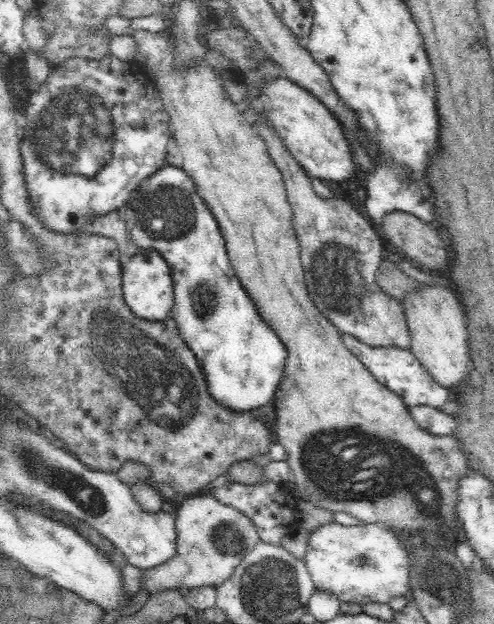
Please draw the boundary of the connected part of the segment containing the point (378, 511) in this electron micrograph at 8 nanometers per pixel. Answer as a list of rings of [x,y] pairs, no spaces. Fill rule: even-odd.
[[[165,30],[163,32],[157,32],[157,34],[148,31],[135,31],[132,36],[135,38],[135,41],[137,41],[137,55],[139,55],[139,59],[141,59],[137,62],[146,74],[149,74],[149,77],[154,80],[154,83],[157,84],[157,92],[162,102],[164,102],[164,109],[167,111],[167,114],[170,114],[173,137],[176,139],[177,147],[182,155],[182,169],[193,178],[197,193],[199,193],[201,199],[205,201],[207,208],[209,208],[214,220],[217,222],[221,236],[225,241],[225,248],[230,264],[235,269],[235,274],[241,285],[243,285],[245,293],[249,294],[249,297],[253,300],[253,303],[255,303],[255,307],[257,307],[257,311],[261,313],[261,317],[271,325],[271,329],[277,333],[277,336],[283,341],[283,345],[285,345],[287,349],[287,360],[285,360],[283,376],[281,376],[281,382],[279,382],[279,386],[277,386],[277,390],[275,390],[273,396],[274,406],[277,406],[277,423],[274,428],[277,432],[278,443],[287,451],[286,462],[290,466],[291,474],[294,475],[294,484],[296,484],[297,489],[301,491],[303,497],[305,497],[310,504],[319,506],[319,508],[333,513],[340,511],[347,512],[361,521],[362,524],[375,524],[375,522],[377,522],[377,524],[383,524],[383,522],[385,522],[387,526],[401,528],[401,530],[407,528],[407,530],[419,530],[419,532],[429,532],[429,534],[435,532],[435,530],[439,530],[439,532],[445,532],[448,536],[449,534],[447,534],[447,532],[453,532],[454,536],[456,533],[456,520],[458,518],[458,484],[469,470],[466,456],[463,454],[463,451],[459,449],[459,441],[457,441],[457,437],[453,437],[453,435],[438,437],[437,435],[426,432],[425,429],[419,428],[419,425],[411,416],[410,409],[405,406],[401,395],[390,391],[385,385],[377,382],[373,373],[371,373],[357,356],[345,346],[345,343],[341,340],[341,332],[338,328],[329,322],[329,319],[315,306],[313,299],[309,297],[309,290],[307,284],[305,284],[300,259],[300,244],[292,219],[293,211],[286,195],[286,188],[281,171],[270,158],[266,142],[261,138],[253,120],[247,116],[247,112],[245,112],[242,106],[233,103],[233,101],[225,95],[224,79],[227,79],[227,75],[217,72],[217,70],[211,68],[211,66],[207,66],[205,61],[199,61],[192,67],[181,69],[181,72],[178,72],[178,70],[173,67],[174,46],[176,42],[170,31]],[[449,450],[455,450],[455,470],[453,470],[453,472],[451,471],[451,467],[449,467]]]

